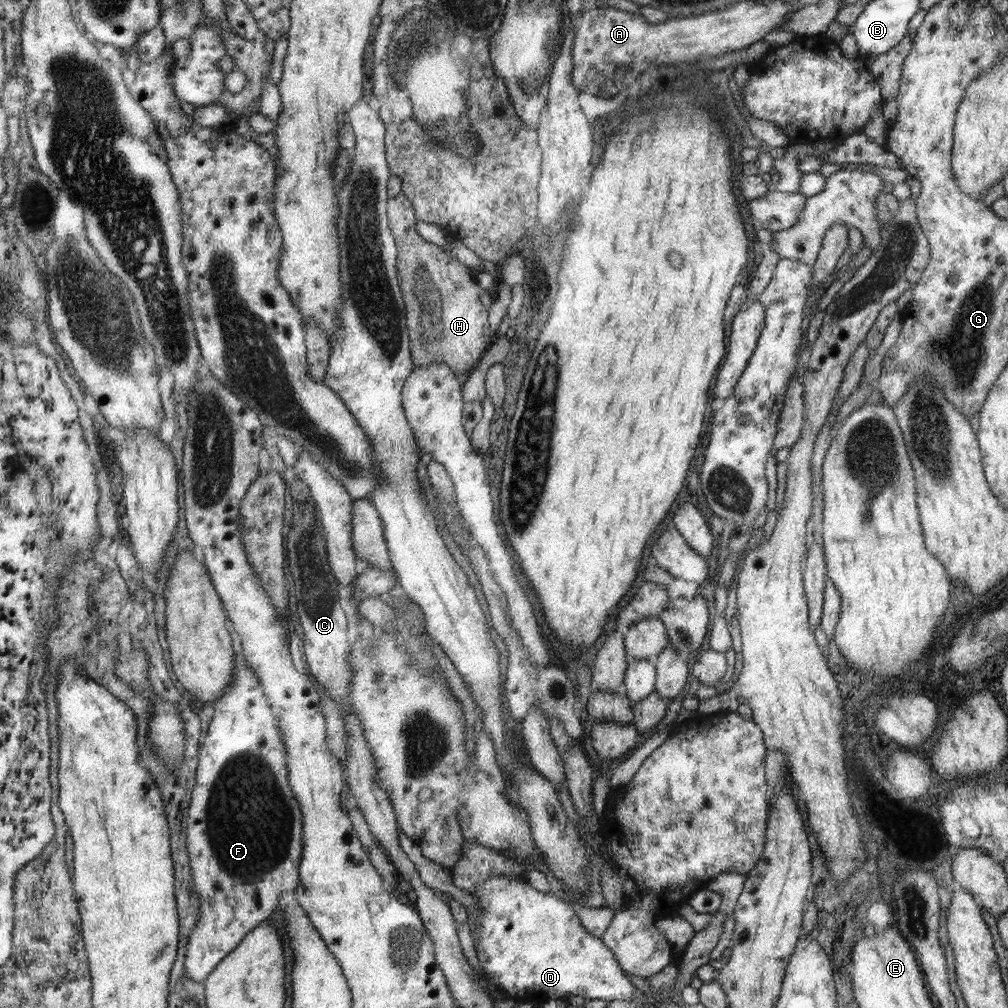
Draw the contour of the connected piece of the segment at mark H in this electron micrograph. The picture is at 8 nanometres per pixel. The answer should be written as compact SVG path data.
M400 192L393 198L390 198L390 228L394 228L394 236L398 236L398 246L397 246L397 272L400 279L401 292L403 293L405 299L405 306L407 309L407 327L409 329L409 337L412 340L410 344L410 349L412 352L413 363L415 367L428 366L429 364L434 363L435 361L446 362L449 367L454 372L462 373L465 370L472 370L474 366L478 364L478 360L481 359L484 350L490 346L490 340L492 340L492 332L490 332L490 323L488 320L488 310L486 306L480 302L480 286L474 282L472 270L469 268L469 265L464 266L464 262L455 257L448 251L444 251L441 246L437 244L432 244L430 241L427 241L425 237L422 237L420 234L416 234L416 217L414 216L414 209L412 208L413 204L410 204L410 199L407 196L404 196L404 193Z

